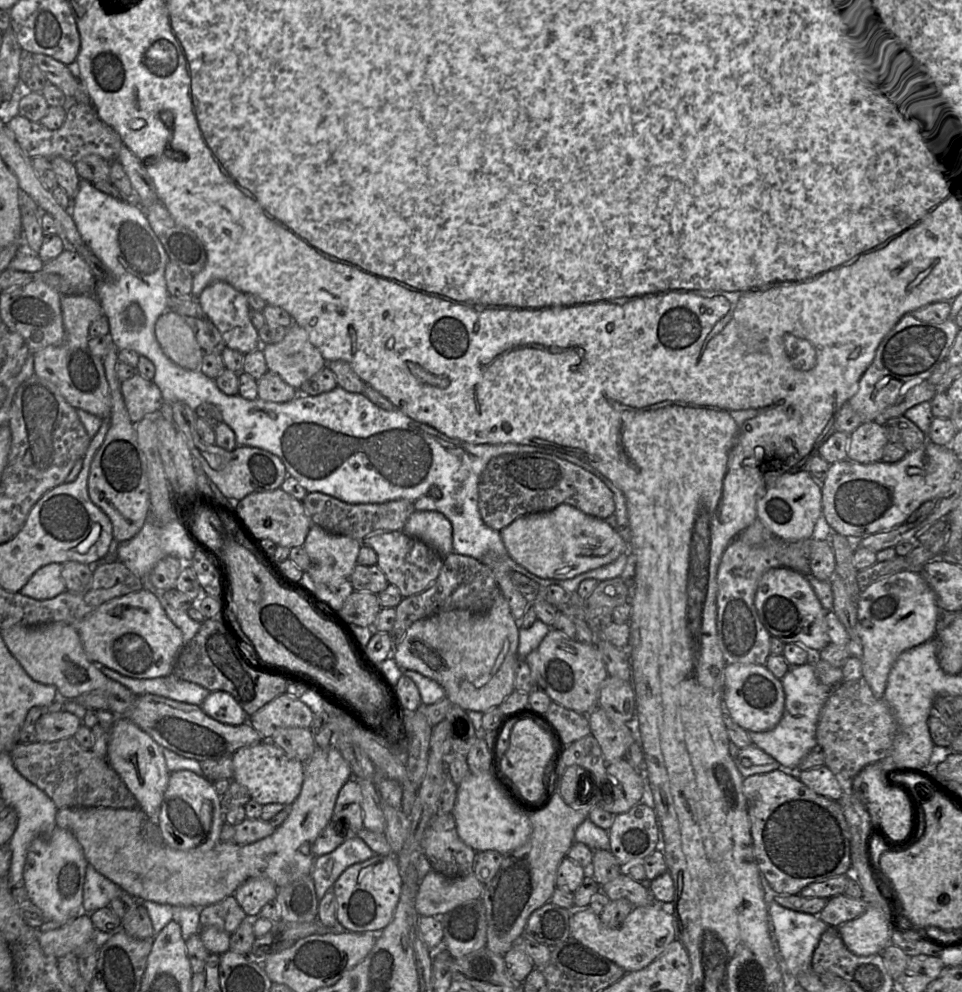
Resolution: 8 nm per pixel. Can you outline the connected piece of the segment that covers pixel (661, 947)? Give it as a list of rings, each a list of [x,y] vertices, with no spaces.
[[[657,902],[635,907],[618,928],[604,926],[589,907],[579,908],[571,911],[570,936],[629,973],[647,967],[677,939],[677,921],[669,907]]]

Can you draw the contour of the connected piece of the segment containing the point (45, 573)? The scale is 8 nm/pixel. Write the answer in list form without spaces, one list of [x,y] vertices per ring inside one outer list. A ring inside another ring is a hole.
[[[50,563],[39,568],[19,591],[37,600],[52,599],[66,591],[62,577],[62,564]]]

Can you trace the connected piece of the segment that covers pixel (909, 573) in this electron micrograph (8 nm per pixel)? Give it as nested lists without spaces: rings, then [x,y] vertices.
[[[902,570],[879,579],[861,590],[856,600],[857,633],[861,640],[862,678],[877,699],[883,699],[886,681],[897,657],[905,650],[935,638],[940,608],[935,592],[918,570]]]

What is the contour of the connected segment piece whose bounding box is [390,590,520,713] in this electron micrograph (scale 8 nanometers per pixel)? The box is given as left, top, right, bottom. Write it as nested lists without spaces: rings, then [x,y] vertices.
[[[500,590],[491,608],[485,613],[450,610],[414,622],[390,656],[393,656],[402,670],[416,671],[439,683],[452,704],[460,706],[465,711],[485,713],[493,708],[499,708],[505,698],[515,691],[519,630],[519,622],[514,619],[509,604]]]

